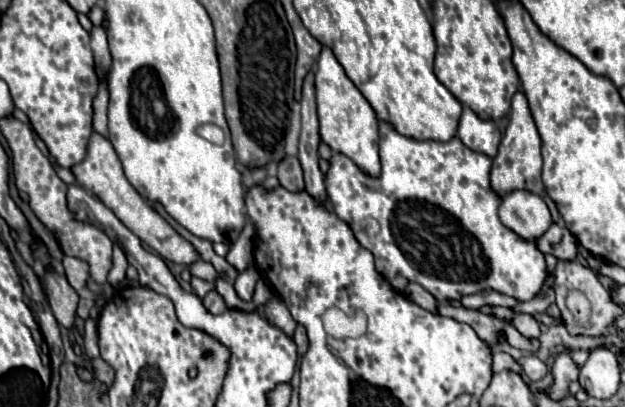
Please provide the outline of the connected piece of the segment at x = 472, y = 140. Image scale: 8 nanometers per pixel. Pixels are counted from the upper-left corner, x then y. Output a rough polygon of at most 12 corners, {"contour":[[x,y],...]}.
{"contour":[[464,107],[458,139],[468,149],[494,157],[502,133]]}

